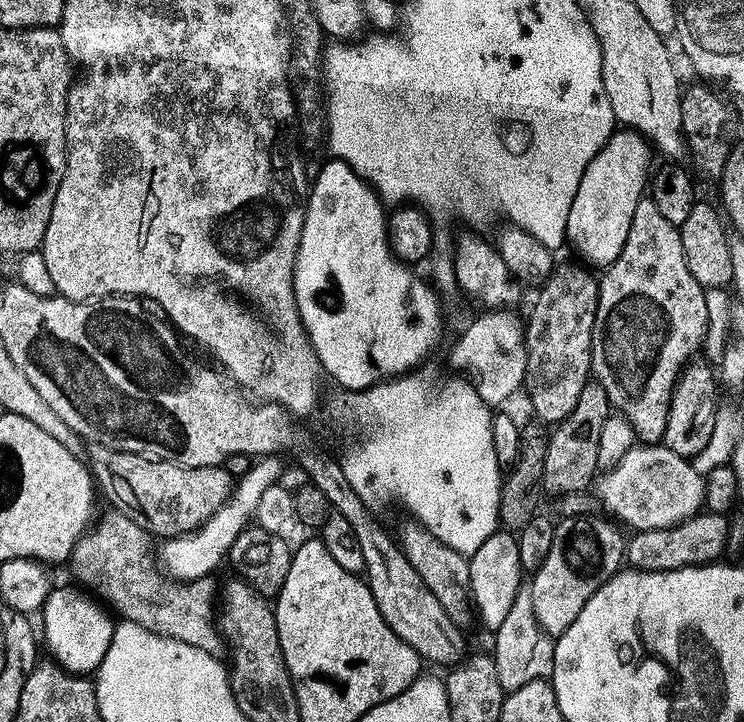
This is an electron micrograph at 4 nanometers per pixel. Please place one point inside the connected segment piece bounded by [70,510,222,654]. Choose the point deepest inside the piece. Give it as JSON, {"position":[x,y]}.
{"position":[111,558]}

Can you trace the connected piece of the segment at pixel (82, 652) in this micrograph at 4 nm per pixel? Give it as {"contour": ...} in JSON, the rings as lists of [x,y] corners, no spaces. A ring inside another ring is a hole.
{"contour":[[[56,586],[48,593],[42,609],[42,617],[44,616],[42,644],[43,647],[44,644],[48,647],[47,655],[68,672],[92,674],[106,658],[106,650],[110,650],[116,624],[113,617],[95,599],[90,598],[87,591],[76,588]]]}

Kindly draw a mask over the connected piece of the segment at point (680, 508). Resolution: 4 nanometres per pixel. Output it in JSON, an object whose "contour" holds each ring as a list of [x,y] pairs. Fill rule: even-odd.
{"contour":[[[636,444],[618,466],[605,471],[595,481],[594,489],[609,515],[622,520],[633,531],[645,532],[666,529],[699,515],[705,507],[706,484],[703,473],[696,471],[689,459],[678,456],[663,444]]]}

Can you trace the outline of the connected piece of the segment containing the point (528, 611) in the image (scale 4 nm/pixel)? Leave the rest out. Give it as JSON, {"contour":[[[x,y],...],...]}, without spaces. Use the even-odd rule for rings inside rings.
{"contour":[[[521,590],[514,598],[514,606],[506,613],[502,626],[494,629],[496,645],[490,649],[492,661],[496,663],[498,682],[504,687],[505,693],[518,690],[526,682],[548,680],[554,670],[554,650],[556,645],[553,637],[541,628],[538,618],[534,618],[534,602],[532,593]]]}

